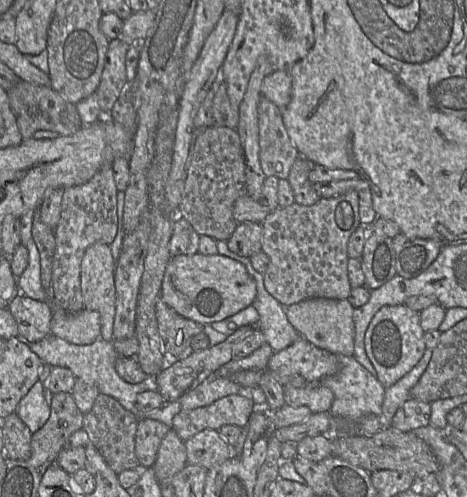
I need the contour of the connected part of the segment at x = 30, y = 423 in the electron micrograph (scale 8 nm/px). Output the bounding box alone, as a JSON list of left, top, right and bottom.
[16,380,50,433]

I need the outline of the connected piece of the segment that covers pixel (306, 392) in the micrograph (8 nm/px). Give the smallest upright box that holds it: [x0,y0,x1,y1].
[283,385,333,414]

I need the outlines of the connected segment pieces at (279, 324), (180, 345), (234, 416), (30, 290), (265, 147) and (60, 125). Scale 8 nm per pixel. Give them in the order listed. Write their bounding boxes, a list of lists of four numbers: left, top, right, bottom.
[[215,240,300,352],[156,297,205,360],[171,391,254,441],[17,239,49,301],[258,95,299,178],[6,80,82,139]]

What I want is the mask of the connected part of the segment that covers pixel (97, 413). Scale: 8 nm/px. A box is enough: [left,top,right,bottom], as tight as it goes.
[83,393,140,474]

